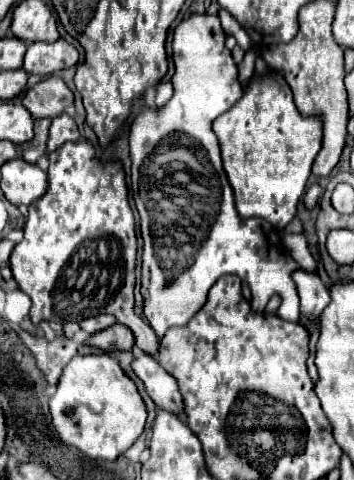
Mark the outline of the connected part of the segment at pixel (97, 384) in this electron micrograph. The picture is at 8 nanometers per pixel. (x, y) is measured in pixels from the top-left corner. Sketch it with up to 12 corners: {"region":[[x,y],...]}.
{"region":[[108,354],[72,358],[52,424],[88,458],[116,460],[148,412]]}

